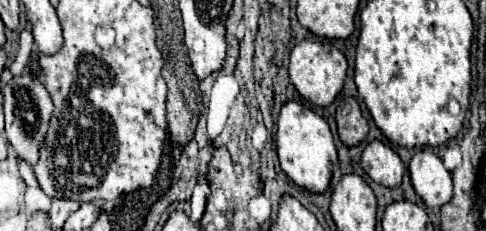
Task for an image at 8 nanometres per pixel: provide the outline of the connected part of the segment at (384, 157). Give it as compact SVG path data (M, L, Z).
M380 140L368 142L368 146L362 152L360 166L364 172L382 186L400 186L404 176L404 164L400 156Z

